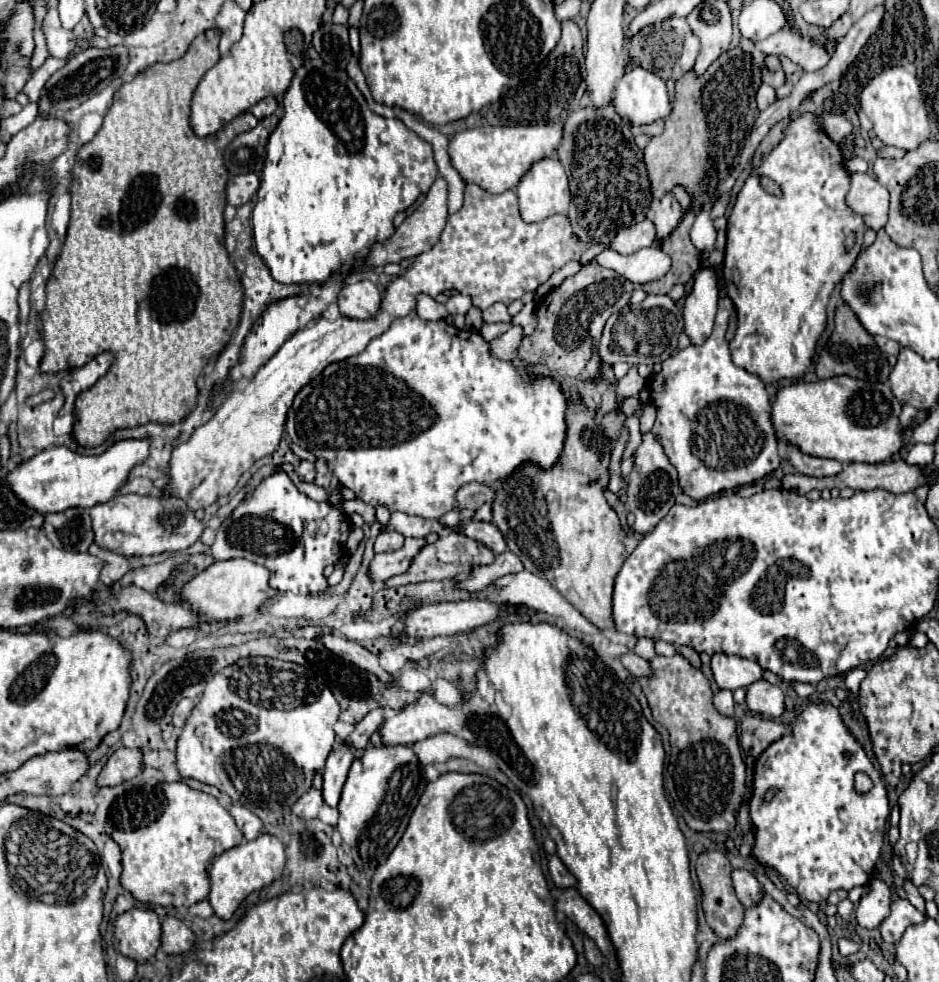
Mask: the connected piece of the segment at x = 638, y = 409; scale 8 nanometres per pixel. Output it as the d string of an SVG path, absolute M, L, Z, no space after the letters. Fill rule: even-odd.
M627 399L627 401L623 401L621 411L623 411L625 415L637 415L637 417L643 415L643 407L641 407L639 399Z

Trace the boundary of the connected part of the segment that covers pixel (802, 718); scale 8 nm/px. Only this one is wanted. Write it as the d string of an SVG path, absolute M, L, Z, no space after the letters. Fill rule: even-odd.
M823 701L823 703L811 703L809 707L803 709L803 713L799 713L793 721L789 721L789 733L783 735L781 739L773 741L763 753L761 757L757 759L755 763L755 775L753 775L753 795L751 795L751 801L749 801L749 815L751 815L751 821L753 825L757 827L757 833L755 833L755 847L753 847L753 853L755 857L767 865L767 867L773 867L779 875L785 877L785 881L799 893L801 901L809 901L809 903L821 903L827 899L829 891L835 891L835 889L853 889L853 887L863 887L871 881L871 875L875 873L875 867L881 859L881 847L883 847L883 835L885 835L885 827L887 827L887 817L889 817L889 801L887 801L887 789L885 789L885 783L881 779L881 773L873 767L871 759L865 755L861 743L849 733L847 725L843 723L843 717L839 713L837 707L831 705L831 701ZM845 751L853 751L853 757L847 759L843 753ZM857 771L865 771L871 779L873 779L873 789L865 795L859 795L855 789L853 789L853 777ZM763 789L775 789L775 797L765 803L763 801Z

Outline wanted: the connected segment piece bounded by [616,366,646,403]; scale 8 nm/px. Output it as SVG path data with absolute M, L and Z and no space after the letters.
M631 366L627 375L618 380L617 402L619 403L626 397L638 397L639 391L645 386L646 380L643 379L635 366Z

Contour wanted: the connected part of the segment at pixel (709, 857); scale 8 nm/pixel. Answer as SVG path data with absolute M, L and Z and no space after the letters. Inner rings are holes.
M705 851L697 859L697 877L703 891L703 913L707 919L707 925L717 933L719 939L729 939L737 933L739 925L743 923L743 911L745 907L735 895L733 883L731 883L731 863L729 859L719 851Z

